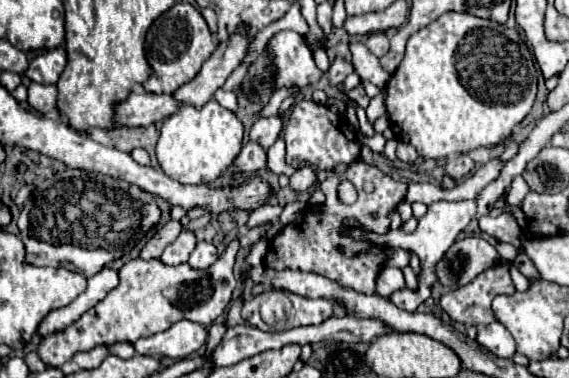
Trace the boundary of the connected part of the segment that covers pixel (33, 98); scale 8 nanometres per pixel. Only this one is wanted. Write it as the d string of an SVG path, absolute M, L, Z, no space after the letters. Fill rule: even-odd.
M31 82L29 86L29 106L39 114L55 114L57 112L57 86L45 86Z

